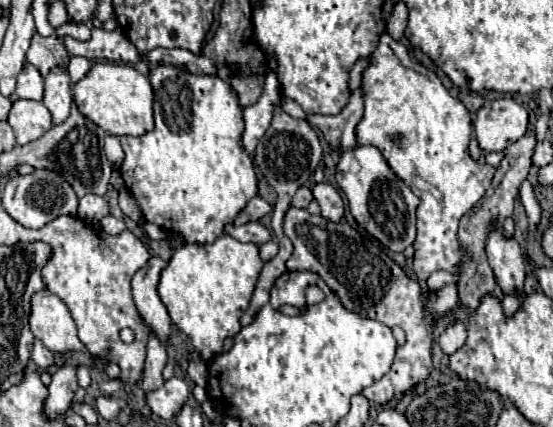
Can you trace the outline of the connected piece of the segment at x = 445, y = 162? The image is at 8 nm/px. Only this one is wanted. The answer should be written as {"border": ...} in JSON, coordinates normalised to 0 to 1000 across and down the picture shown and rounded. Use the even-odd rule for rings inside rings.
{"border":[[[694,77],[680,119],[673,124],[673,152],[658,166],[655,208],[662,227],[658,274],[644,297],[647,340],[676,340],[691,354],[694,372],[709,391],[709,400],[727,415],[727,424],[759,461],[756,480],[756,555],[749,564],[749,639],[759,658],[770,658],[785,635],[810,635],[817,644],[832,639],[835,616],[846,607],[843,583],[828,564],[828,522],[832,508],[850,494],[886,438],[893,415],[893,391],[872,386],[846,358],[846,335],[854,316],[854,279],[846,255],[821,232],[799,190],[767,157],[741,162],[731,157],[720,129],[709,119],[709,87]]]}

